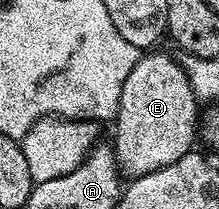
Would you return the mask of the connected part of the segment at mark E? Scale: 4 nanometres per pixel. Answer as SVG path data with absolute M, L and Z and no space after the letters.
M143 52L136 67L128 71L128 79L124 79L124 91L120 91L120 103L112 121L114 158L118 160L119 170L130 179L160 171L160 167L168 167L168 163L176 163L176 159L188 155L195 148L194 137L196 141L200 133L200 102L194 96L188 75L177 60L173 61L168 54L158 52Z

